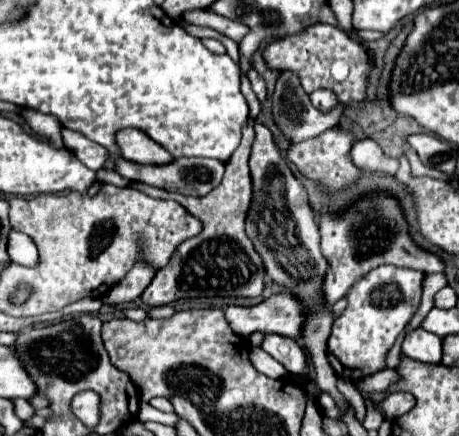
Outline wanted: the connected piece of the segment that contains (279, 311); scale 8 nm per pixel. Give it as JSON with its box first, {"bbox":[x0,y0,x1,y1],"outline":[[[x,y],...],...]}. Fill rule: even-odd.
{"bbox":[225,292,313,368],"outline":[[[279,292],[279,294],[273,294],[267,300],[255,304],[255,306],[249,306],[249,308],[245,308],[245,306],[229,306],[225,314],[227,314],[227,322],[229,322],[231,330],[235,334],[239,334],[239,336],[249,336],[255,330],[263,330],[265,333],[281,334],[281,336],[295,339],[297,344],[301,346],[301,350],[305,350],[307,366],[313,368],[311,354],[309,354],[309,350],[307,350],[307,346],[303,342],[303,334],[301,334],[303,332],[302,323],[305,321],[305,316],[302,315],[306,314],[304,308],[303,302],[294,297],[291,292]]]}

